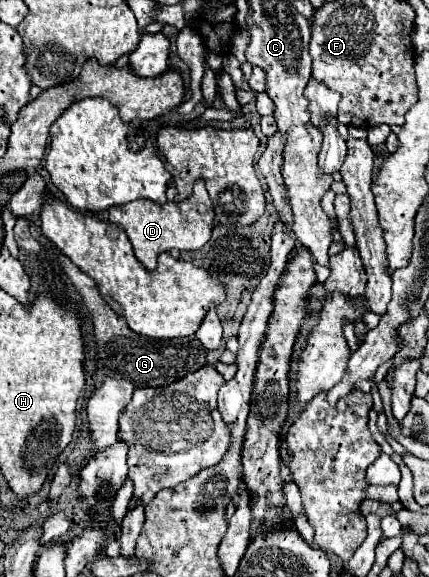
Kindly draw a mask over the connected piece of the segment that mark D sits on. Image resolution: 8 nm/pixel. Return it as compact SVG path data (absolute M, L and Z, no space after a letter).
M168 187L166 189L168 201L164 205L158 205L158 203L146 201L146 199L138 199L138 201L130 201L130 203L122 205L122 209L120 209L120 205L108 209L110 221L124 227L124 231L134 247L136 259L148 271L156 269L156 259L160 253L170 251L170 249L196 251L210 239L214 211L212 211L210 199L206 195L206 189L202 187L202 201L198 201L198 205L190 202L190 196L184 201L176 203L176 195L178 195L178 191L174 187Z

